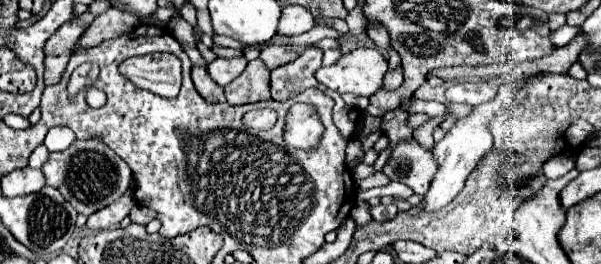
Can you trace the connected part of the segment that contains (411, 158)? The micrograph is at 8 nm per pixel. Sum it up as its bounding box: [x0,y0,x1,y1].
[382,141,436,195]

